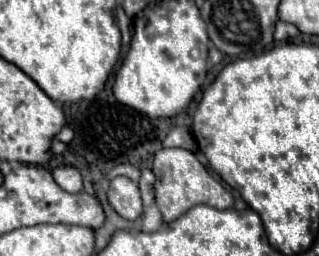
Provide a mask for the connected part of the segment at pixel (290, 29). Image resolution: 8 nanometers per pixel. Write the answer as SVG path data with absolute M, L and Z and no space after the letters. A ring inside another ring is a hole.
M278 21L278 23L276 23L274 39L276 39L278 43L282 43L282 41L292 41L292 39L296 39L298 35L300 35L300 31L298 31L292 23L286 23L286 21Z

